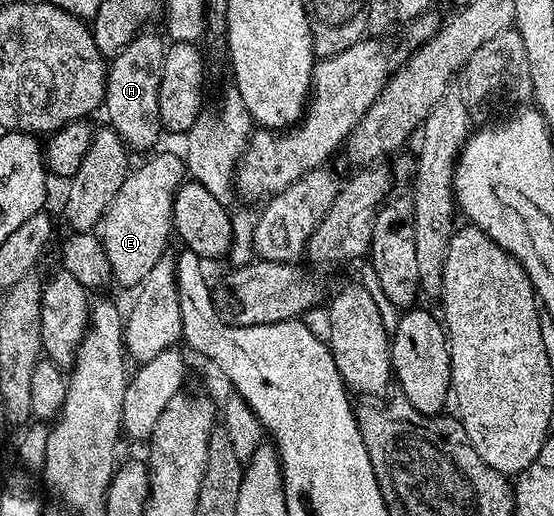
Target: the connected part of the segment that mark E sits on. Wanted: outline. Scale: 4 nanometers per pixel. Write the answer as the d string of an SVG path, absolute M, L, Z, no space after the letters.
M158 152L151 154L156 156L148 155L148 160L140 168L132 167L128 171L125 182L121 182L121 190L117 190L97 229L107 264L111 267L112 281L128 290L138 286L168 251L167 239L173 236L172 204L176 190L185 183L184 157Z

